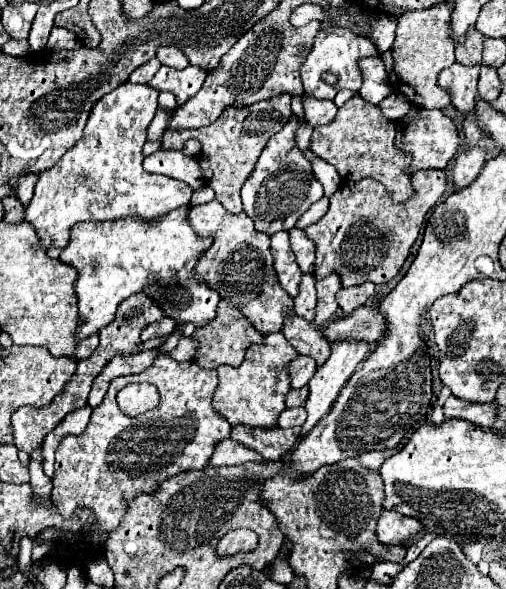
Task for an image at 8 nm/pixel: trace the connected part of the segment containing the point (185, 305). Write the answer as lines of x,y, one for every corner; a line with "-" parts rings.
190,206
176,208
170,214
164,214
164,218
154,218
152,222
140,222
138,218
80,222
72,228
72,240
64,250
48,250
50,258
60,257
64,264
78,270
80,278
87,279
87,285
75,285
80,310
78,340
96,334
100,328
110,324
116,306
136,292
144,292
148,298
158,302
164,316
174,318
176,322
206,326
216,318
220,294
194,272
200,254
204,254
212,244
212,236
198,236
188,224
188,212

